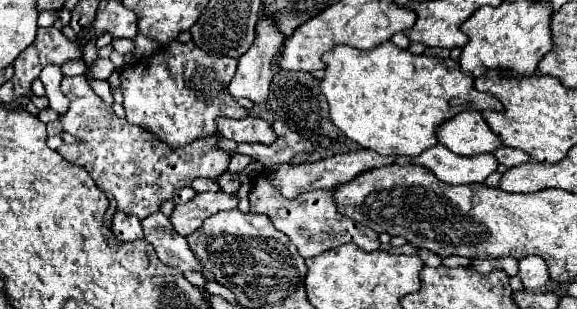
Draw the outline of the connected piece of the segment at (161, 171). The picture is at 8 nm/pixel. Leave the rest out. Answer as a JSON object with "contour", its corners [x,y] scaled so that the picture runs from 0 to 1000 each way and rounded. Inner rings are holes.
{"contour":[[[146,246],[111,252],[107,298],[121,324],[121,343],[104,369],[111,427],[139,447],[132,531],[149,537],[166,602],[187,621],[201,647],[201,673],[218,699],[239,699],[243,712],[274,686],[288,647],[298,647],[308,608],[333,602],[340,576],[378,583],[399,524],[399,492],[378,472],[381,434],[340,447],[322,479],[298,479],[270,434],[246,408],[229,408],[218,382],[205,382],[198,356],[153,278]]]}

